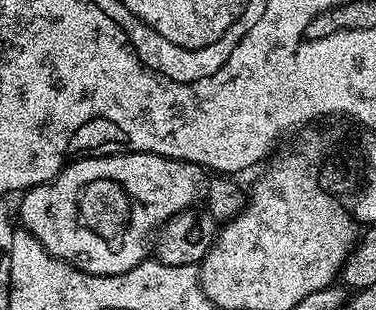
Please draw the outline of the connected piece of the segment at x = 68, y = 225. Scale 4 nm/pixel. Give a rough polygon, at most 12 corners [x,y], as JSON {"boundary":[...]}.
{"boundary":[[150,152],[82,156],[20,197],[20,227],[89,275],[143,263],[203,196]]}

